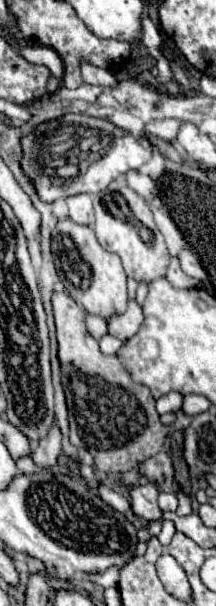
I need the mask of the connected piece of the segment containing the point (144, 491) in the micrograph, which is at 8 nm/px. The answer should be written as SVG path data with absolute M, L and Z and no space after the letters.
M149 482L145 486L129 486L129 496L131 496L131 508L137 516L143 516L145 520L159 520L161 518L161 510L157 506L157 484Z

